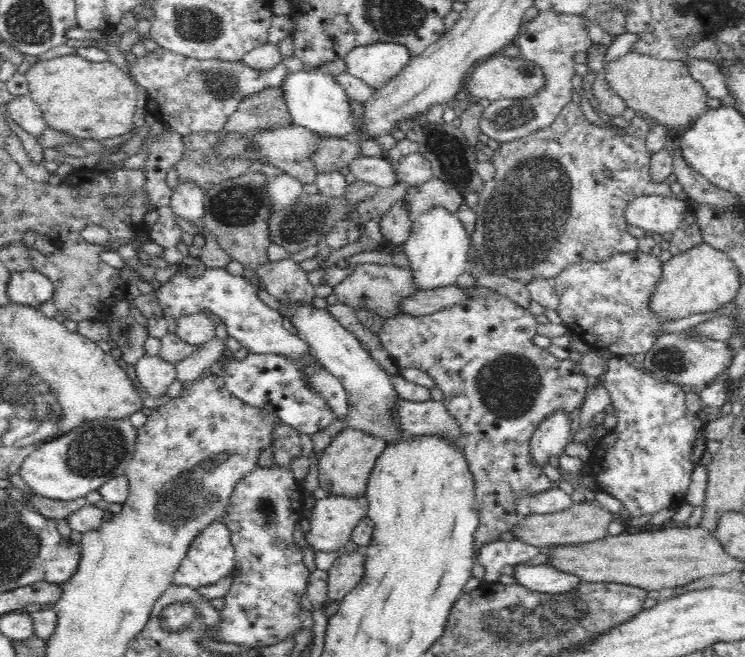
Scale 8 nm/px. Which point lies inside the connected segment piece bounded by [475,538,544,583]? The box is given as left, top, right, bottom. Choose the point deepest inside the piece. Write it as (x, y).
(495, 556)

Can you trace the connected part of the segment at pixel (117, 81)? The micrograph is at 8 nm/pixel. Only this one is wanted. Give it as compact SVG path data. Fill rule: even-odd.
M64 55L36 60L25 74L29 96L41 109L48 127L76 139L102 141L133 129L138 92L133 77L110 61L90 62L81 56Z

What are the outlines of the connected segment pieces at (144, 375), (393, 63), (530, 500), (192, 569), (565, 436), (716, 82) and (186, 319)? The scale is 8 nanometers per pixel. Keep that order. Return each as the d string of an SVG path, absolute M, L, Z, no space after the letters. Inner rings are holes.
M144 354L134 364L139 386L152 398L162 398L168 392L168 386L177 380L175 366L164 360L159 354Z
M383 42L357 46L344 56L348 72L375 89L386 86L410 59L406 46Z
M552 487L550 490L530 496L520 496L514 500L516 511L523 517L533 514L548 514L568 510L572 506L572 498L560 487Z
M220 520L214 521L200 530L200 534L192 540L188 554L174 574L173 583L176 585L191 586L196 590L214 585L222 578L228 577L236 567L235 548L231 543L229 528Z
M561 410L552 412L540 426L534 430L529 451L533 464L544 466L549 464L550 458L559 458L564 454L564 448L572 440L570 419Z
M692 58L685 63L694 81L702 84L709 98L724 99L729 94L727 82L712 61Z
M204 312L187 314L177 318L176 334L192 346L202 346L215 337L215 321Z

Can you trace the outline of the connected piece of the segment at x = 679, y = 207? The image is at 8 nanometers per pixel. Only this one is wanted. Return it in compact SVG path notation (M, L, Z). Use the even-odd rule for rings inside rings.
M644 195L634 198L632 202L628 202L626 214L624 215L628 225L632 225L646 232L655 232L663 235L666 233L674 233L678 228L683 226L683 221L689 219L686 215L686 210L688 210L688 206L686 205L685 198L679 199L676 196Z

